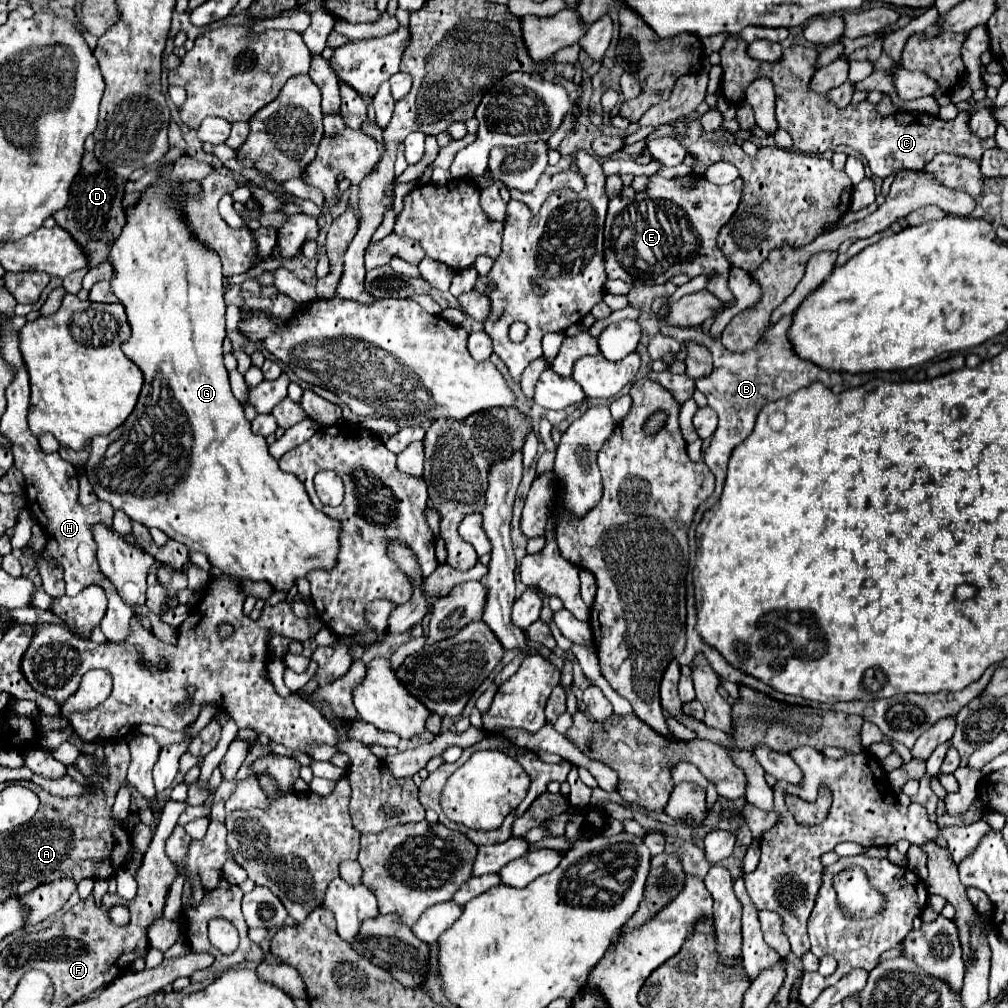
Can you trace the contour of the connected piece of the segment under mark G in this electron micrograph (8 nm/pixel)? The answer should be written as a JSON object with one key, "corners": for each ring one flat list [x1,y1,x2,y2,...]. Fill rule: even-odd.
{"corners":[[159,175,157,181,141,193,139,201,125,211,127,223,125,223,119,239,111,247,111,263,113,263,111,287,113,287,113,293,119,297,119,301,125,305,129,325,131,325,131,339,121,345,123,353,143,371,145,385,139,395,139,403,137,403,135,411,129,415,127,423,123,423,123,427,117,427,111,435,95,437,91,441,91,457,85,465,87,479,93,485,93,491,99,499,109,501,113,505,113,509,123,509,129,515,129,519,139,521,141,525,145,525,149,529,157,527,157,529,165,531,171,539,191,545,191,547,199,549,201,553,205,549,205,555,207,555,211,567,221,569,225,575,231,575,237,579,267,581,275,591,287,593,295,585,297,579,309,575,311,571,315,571,315,569,329,571,331,567,335,567,337,553,341,547,341,543,339,543,341,521,329,519,329,515,325,515,323,511,315,511,315,507,311,507,311,499,309,499,303,483,299,483,299,479,295,479,295,475,279,469,277,461,267,451,265,437,251,433,251,423,247,421,247,417,243,413,243,405,231,393,229,373,223,365,223,349,221,349,223,339,225,339,225,307,227,307,225,299,223,299,221,259,211,247,207,247,207,243,195,239,195,231,189,227,187,213,181,207,183,201,187,201,187,199,199,201,201,197,203,197,203,189,201,189,199,181,171,181,165,175]]}

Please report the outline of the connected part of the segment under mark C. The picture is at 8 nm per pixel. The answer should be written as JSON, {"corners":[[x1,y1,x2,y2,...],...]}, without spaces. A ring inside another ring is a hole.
{"corners":[[729,37,729,41,721,47,721,67,723,67,723,95,731,103,741,103,747,83,757,77,769,77,775,87,775,117,779,127,783,127,793,137,793,147,803,153,823,153,835,149,837,145,849,145,859,151,867,163,871,165,871,173,879,179,893,175,899,169,925,169,925,165,939,153,953,153,967,157,971,161,981,161,981,153,997,147,995,137,979,139,969,129,969,111,959,111,959,115,951,121,943,121,939,117,903,111,895,117,879,117,875,105,869,101,859,103,857,107,847,105,845,109,837,109,827,101,825,95,815,95,809,91,809,81,813,75,813,65,817,59,817,51,809,47,789,47,783,51,781,61,765,63,751,59,745,53,747,43,739,37],[747,69,747,73,745,73],[747,75,747,77,745,77]]}

